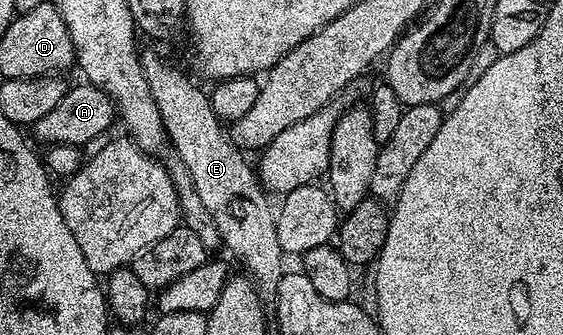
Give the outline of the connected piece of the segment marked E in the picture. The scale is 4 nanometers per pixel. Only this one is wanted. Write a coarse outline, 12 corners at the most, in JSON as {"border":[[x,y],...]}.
{"border":[[144,51],[141,66],[222,247],[260,296],[285,271],[254,167],[210,95]]}

